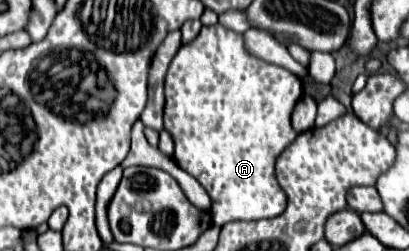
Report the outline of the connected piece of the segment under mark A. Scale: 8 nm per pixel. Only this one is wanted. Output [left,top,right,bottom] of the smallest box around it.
[164,23,302,227]

